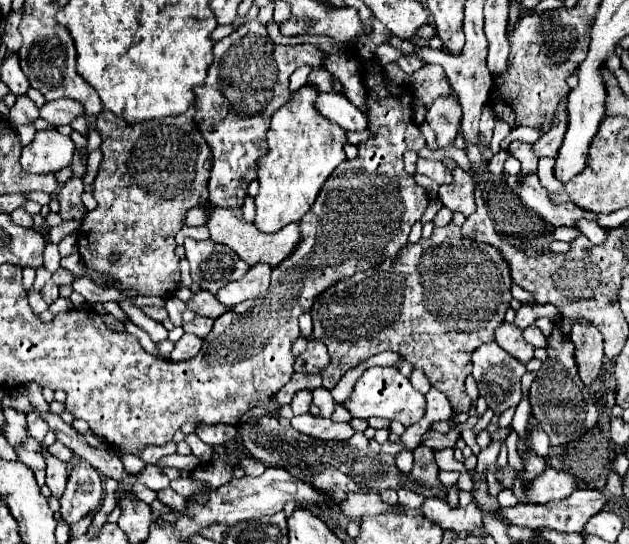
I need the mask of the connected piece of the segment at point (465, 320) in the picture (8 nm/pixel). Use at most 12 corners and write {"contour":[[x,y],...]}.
{"contour":[[455,223],[315,299],[341,375],[397,351],[469,411],[471,353],[513,299]]}

